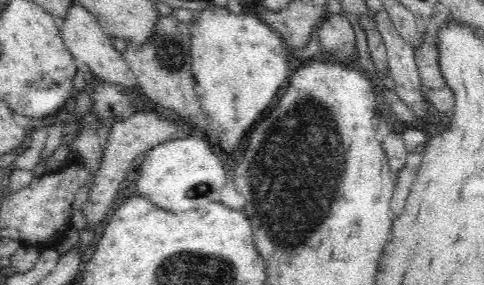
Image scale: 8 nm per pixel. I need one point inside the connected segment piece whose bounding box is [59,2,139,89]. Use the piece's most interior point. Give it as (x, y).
(81, 33)

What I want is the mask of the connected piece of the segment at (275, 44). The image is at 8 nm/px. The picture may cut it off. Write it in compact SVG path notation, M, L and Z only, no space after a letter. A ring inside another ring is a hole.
M206 7L189 22L191 34L191 71L195 80L198 101L207 116L207 124L218 136L220 148L226 154L236 154L238 144L256 124L258 116L272 106L289 84L288 53L282 37L252 14L233 14L227 7Z

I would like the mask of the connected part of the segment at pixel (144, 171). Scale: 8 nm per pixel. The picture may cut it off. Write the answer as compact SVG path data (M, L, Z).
M194 136L166 140L150 148L136 175L138 193L166 212L188 212L202 208L208 202L216 202L220 200L218 192L228 183L216 152L208 146L208 142Z

